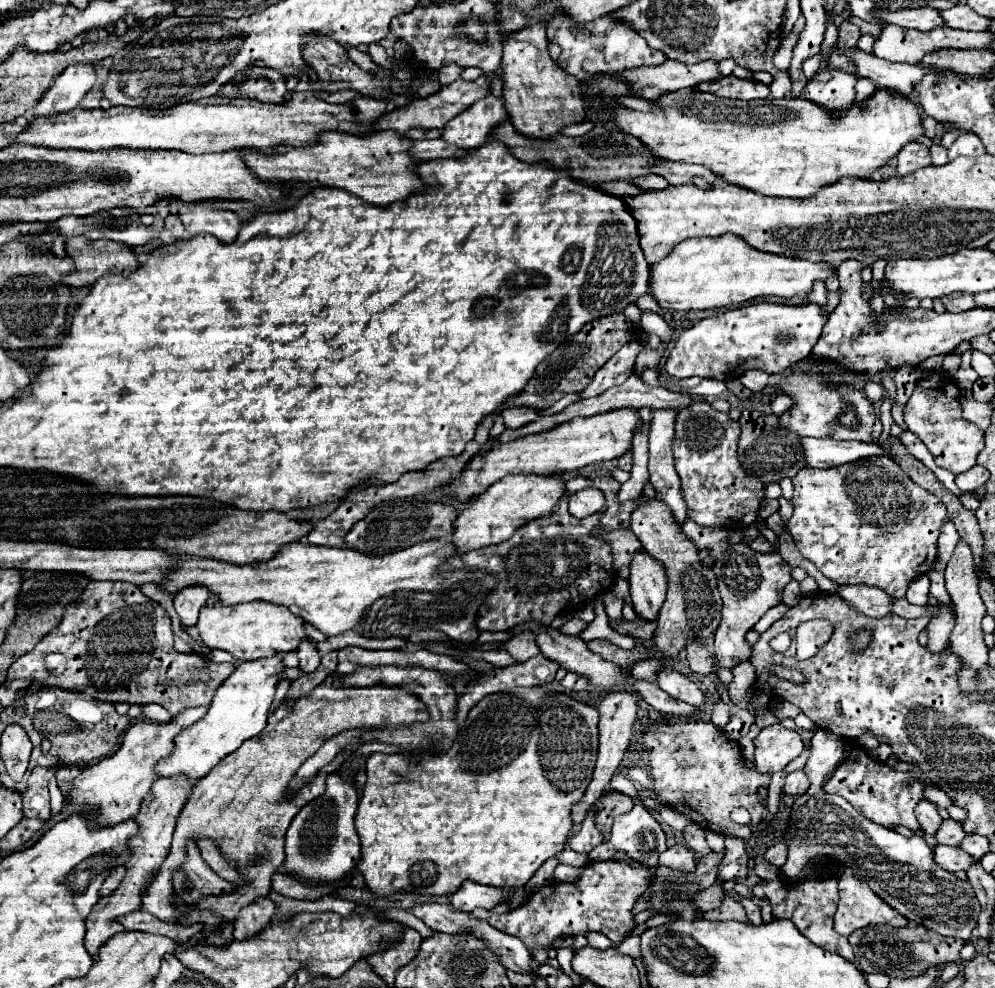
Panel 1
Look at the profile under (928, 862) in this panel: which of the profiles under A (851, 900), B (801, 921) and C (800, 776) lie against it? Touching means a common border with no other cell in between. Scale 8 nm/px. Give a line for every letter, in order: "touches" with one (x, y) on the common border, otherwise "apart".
A: touches (875, 892)
B: touches (786, 879)
C: touches (809, 781)

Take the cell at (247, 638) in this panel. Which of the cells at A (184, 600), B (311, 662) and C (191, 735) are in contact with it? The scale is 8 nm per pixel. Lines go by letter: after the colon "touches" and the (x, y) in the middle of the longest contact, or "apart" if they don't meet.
A: touches (198, 614)
B: touches (299, 643)
C: touches (260, 657)

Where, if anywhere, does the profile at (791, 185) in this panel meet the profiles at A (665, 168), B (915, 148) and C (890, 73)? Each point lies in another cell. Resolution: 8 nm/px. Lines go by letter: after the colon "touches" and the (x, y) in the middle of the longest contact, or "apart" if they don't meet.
A: touches (696, 163)
B: touches (903, 148)
C: touches (894, 89)

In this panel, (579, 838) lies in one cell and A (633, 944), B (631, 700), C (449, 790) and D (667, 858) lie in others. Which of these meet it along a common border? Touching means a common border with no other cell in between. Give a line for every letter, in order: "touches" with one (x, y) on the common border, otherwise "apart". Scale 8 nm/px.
A: apart
B: touches (584, 816)
C: touches (569, 836)
D: apart

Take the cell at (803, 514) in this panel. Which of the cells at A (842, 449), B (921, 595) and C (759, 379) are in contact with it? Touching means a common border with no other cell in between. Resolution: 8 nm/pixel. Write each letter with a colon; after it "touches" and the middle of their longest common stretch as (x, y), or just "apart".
A: touches (846, 463)
B: touches (911, 581)
C: apart

